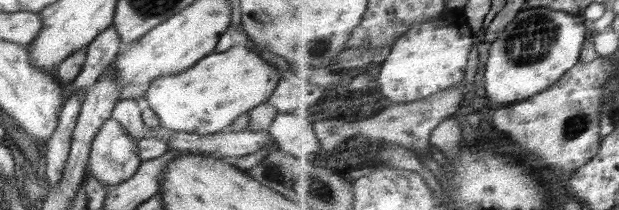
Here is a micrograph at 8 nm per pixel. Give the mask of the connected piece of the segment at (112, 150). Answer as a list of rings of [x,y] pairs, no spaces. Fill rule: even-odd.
[[[110,117],[93,137],[87,168],[106,186],[112,187],[120,184],[135,174],[142,162],[137,154],[137,141],[137,138],[133,138],[125,132],[125,128],[119,125],[117,120]]]

